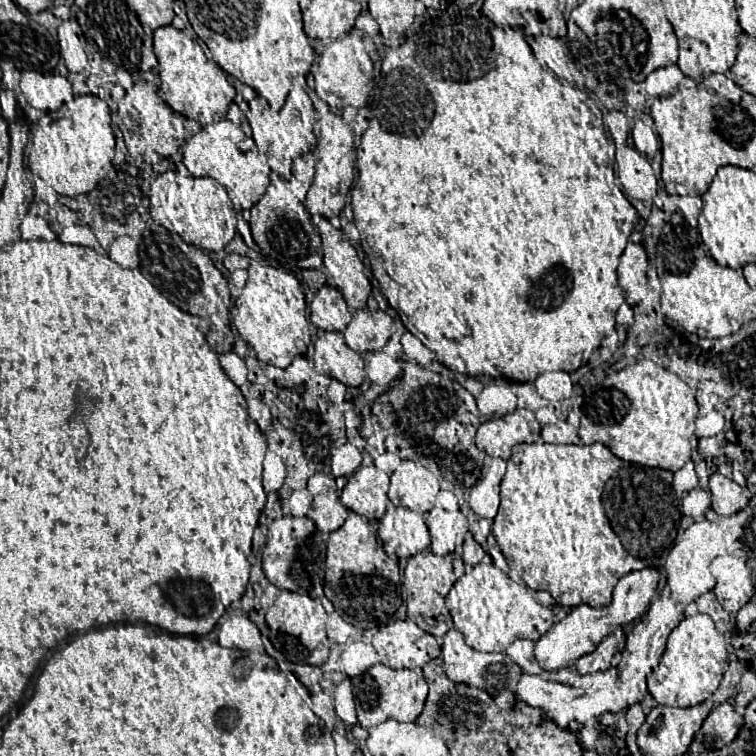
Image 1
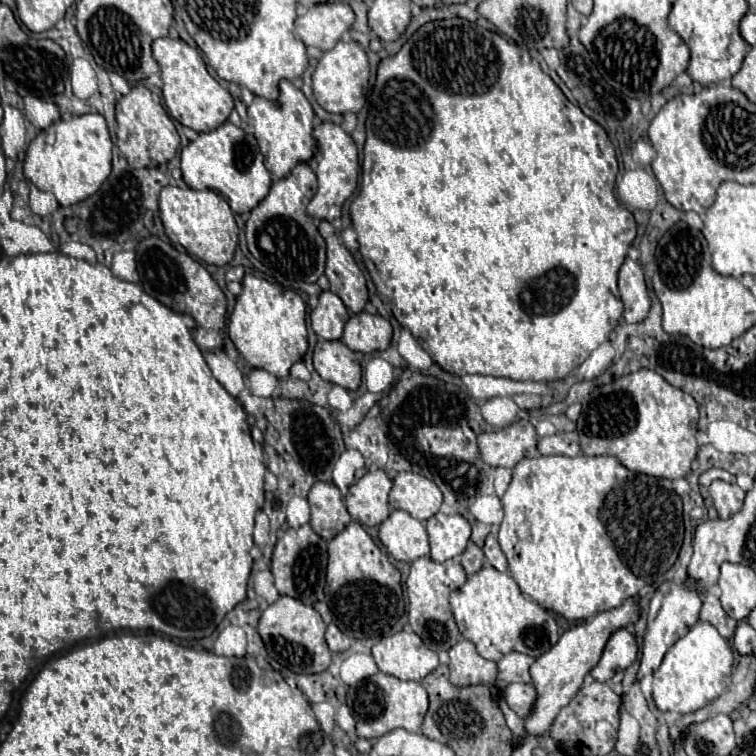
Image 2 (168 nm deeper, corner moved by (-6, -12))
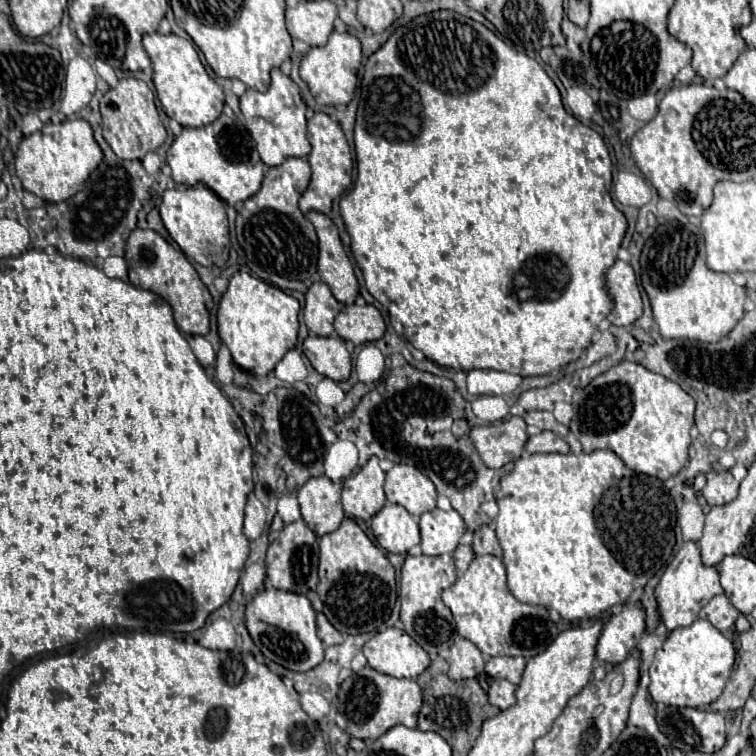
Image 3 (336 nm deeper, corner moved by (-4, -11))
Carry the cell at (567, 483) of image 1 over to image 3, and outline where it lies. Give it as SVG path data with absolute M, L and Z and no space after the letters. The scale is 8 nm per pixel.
M524 447L520 459L517 460L504 465L504 475L494 489L492 499L498 501L500 513L498 513L498 517L495 517L495 527L492 526L492 529L494 529L496 539L500 541L500 547L504 551L502 561L504 561L506 573L508 573L508 587L518 601L528 603L528 605L540 605L546 609L554 609L566 621L594 619L594 617L600 617L604 611L608 611L614 605L624 605L636 589L642 589L666 565L666 561L670 559L672 549L676 545L676 533L674 533L674 529L676 529L676 505L674 505L670 491L664 487L664 483L660 479L634 473L612 451L594 451L594 453L578 453L578 455L574 455L574 453L568 453L568 455L536 453L533 455L529 454Z

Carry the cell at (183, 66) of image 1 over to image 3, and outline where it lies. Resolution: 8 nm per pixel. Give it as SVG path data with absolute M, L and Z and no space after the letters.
M150 33L144 37L144 49L152 59L154 67L154 85L156 95L164 113L170 119L176 119L182 127L204 127L216 121L224 109L224 91L222 87L206 73L194 45L174 33L160 35Z

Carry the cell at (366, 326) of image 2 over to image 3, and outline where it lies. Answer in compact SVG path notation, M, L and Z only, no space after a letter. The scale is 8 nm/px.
M348 305L338 313L334 329L344 341L352 341L354 345L364 345L382 339L386 323L374 305L362 305L362 307Z

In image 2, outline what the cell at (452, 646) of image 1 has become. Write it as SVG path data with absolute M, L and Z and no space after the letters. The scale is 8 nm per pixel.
M460 640L450 648L450 682L456 686L486 684L500 686L498 666L492 660L482 658L470 640Z

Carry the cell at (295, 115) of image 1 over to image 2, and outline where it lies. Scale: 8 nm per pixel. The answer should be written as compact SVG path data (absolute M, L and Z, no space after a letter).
M280 80L280 96L276 102L256 96L248 106L248 122L254 126L254 136L258 140L260 152L264 154L264 164L274 178L288 176L296 164L308 162L314 156L314 110L302 90L298 90L290 80Z

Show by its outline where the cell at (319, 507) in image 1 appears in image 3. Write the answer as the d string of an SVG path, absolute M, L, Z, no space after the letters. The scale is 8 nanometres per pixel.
M324 475L308 479L298 491L302 517L318 537L336 531L344 519L340 491L342 487Z

